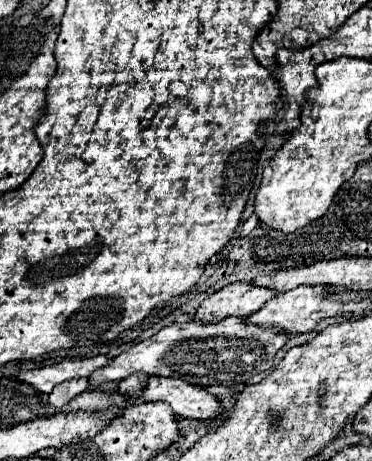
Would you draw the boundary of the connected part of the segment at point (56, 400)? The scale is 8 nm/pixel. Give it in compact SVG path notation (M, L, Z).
M72 379L72 381L60 383L48 395L48 403L52 407L56 407L56 409L62 409L62 407L66 407L66 403L70 403L70 399L82 395L86 389L88 389L88 381L86 379Z

